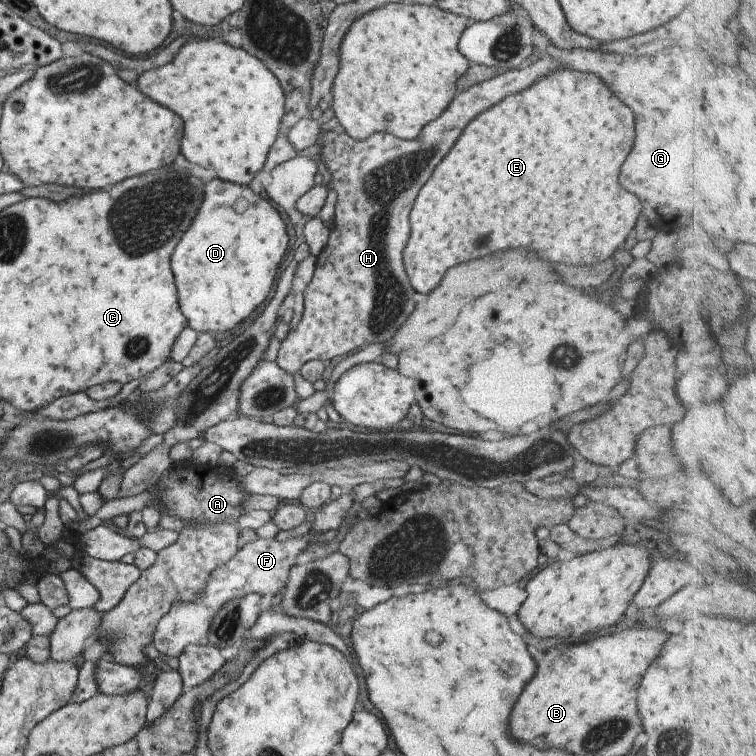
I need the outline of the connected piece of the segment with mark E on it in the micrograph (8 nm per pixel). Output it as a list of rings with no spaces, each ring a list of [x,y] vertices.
[[[567,68],[549,71],[533,81],[529,88],[506,96],[495,106],[480,112],[467,123],[457,137],[457,142],[453,144],[453,148],[433,169],[414,198],[408,218],[411,236],[402,250],[402,261],[411,288],[415,292],[430,293],[441,282],[445,270],[451,266],[473,260],[473,258],[481,258],[499,250],[507,250],[507,248],[531,248],[541,258],[563,262],[563,264],[593,264],[614,256],[617,248],[622,246],[625,236],[629,234],[629,230],[633,228],[641,210],[639,200],[627,190],[623,190],[617,182],[619,166],[629,154],[631,146],[633,146],[633,114],[625,104],[621,104],[621,100],[617,100],[607,90],[607,86],[601,82],[601,78],[595,76],[595,73]]]

